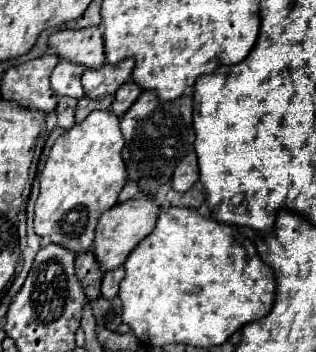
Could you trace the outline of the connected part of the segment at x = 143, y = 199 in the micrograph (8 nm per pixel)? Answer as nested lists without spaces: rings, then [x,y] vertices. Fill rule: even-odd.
[[[135,196],[123,204],[115,204],[113,208],[109,208],[107,212],[103,212],[103,216],[99,218],[99,224],[95,228],[95,242],[93,242],[93,254],[95,260],[99,264],[101,272],[109,272],[115,270],[123,264],[123,260],[127,258],[127,252],[131,252],[131,248],[135,244],[139,244],[139,240],[143,240],[143,236],[147,232],[151,232],[151,228],[155,226],[155,216],[159,214],[159,206],[151,200],[147,200],[147,196]]]

